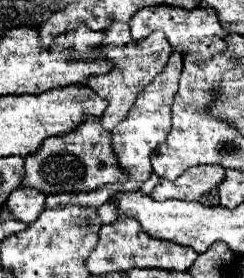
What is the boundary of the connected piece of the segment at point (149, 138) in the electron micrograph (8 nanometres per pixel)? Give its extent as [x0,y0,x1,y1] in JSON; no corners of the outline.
[69,52,183,208]

